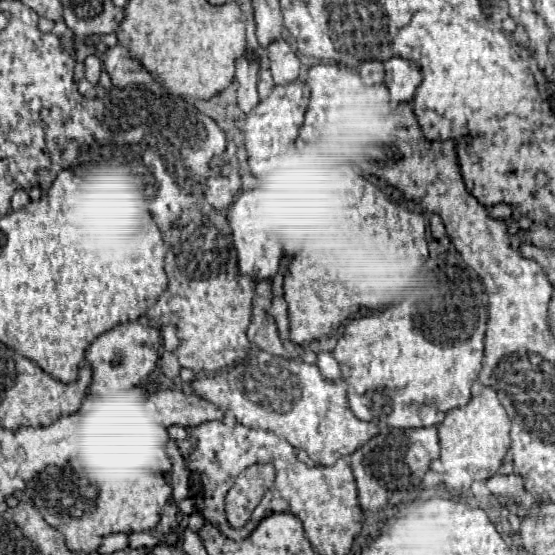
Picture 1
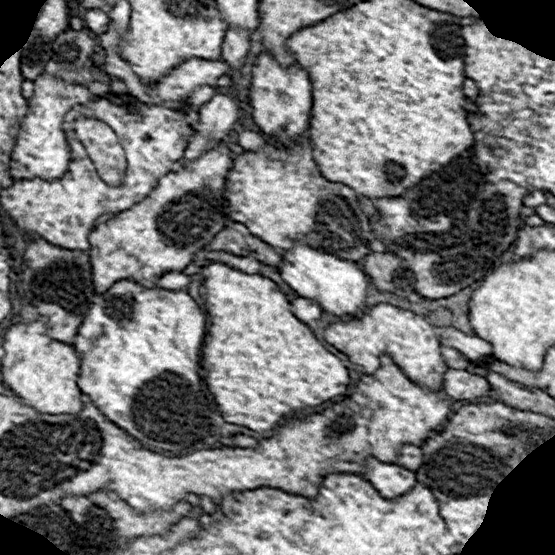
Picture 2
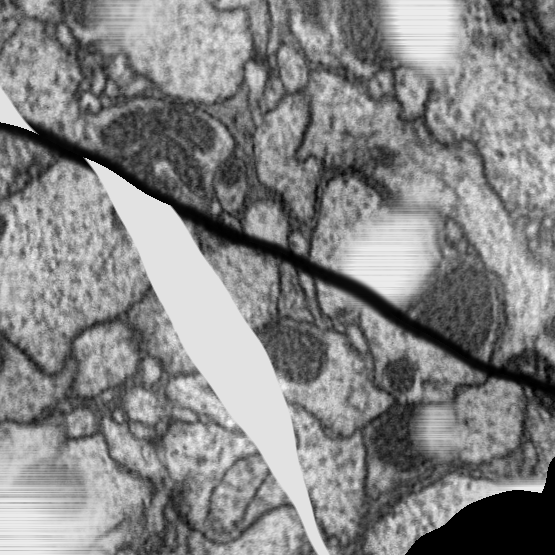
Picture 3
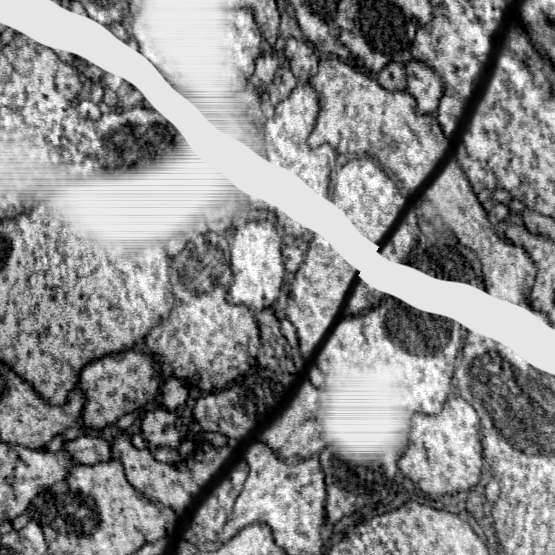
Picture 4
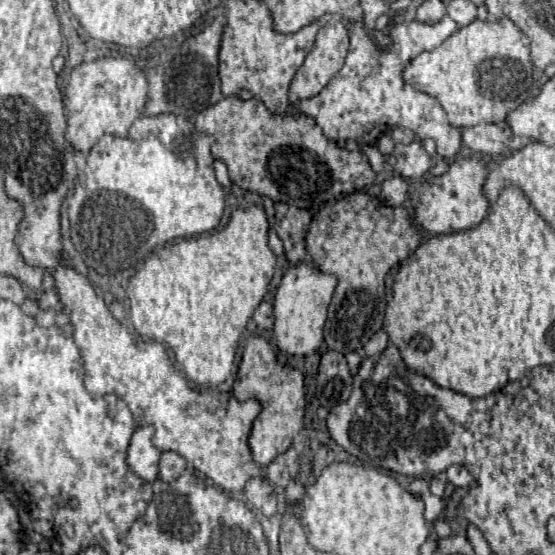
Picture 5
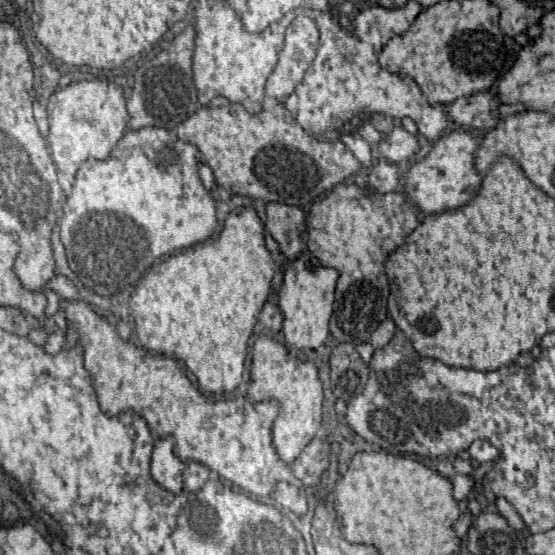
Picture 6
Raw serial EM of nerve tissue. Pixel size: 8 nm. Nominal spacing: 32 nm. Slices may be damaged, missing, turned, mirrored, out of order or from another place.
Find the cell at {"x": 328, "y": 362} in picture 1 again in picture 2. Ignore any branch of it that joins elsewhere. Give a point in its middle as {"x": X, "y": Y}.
{"x": 173, "y": 281}

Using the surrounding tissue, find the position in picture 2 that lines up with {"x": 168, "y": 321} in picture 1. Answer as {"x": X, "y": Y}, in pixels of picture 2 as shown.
{"x": 291, "y": 161}

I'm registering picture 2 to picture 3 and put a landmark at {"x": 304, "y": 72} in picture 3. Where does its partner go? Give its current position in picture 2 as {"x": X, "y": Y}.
{"x": 456, "y": 395}

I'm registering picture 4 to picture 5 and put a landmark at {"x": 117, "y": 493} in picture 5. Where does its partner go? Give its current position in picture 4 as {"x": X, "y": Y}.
{"x": 449, "y": 51}

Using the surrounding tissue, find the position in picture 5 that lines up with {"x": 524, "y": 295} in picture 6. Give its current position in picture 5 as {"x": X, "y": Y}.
{"x": 520, "y": 326}

